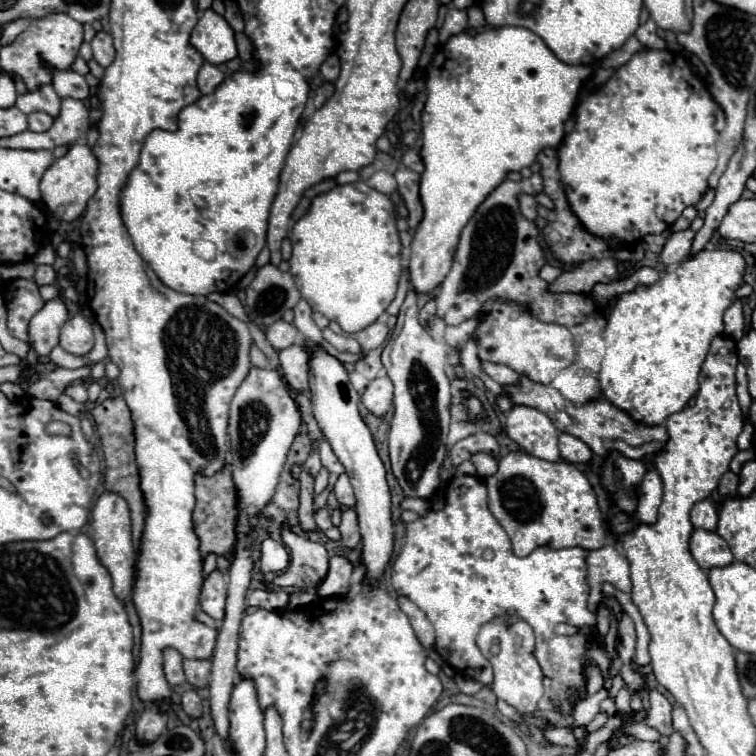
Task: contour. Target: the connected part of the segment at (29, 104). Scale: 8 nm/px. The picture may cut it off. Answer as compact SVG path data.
M43 85L39 91L19 95L17 109L27 115L33 111L43 111L51 117L57 117L61 111L61 97L55 93L55 89L51 85Z

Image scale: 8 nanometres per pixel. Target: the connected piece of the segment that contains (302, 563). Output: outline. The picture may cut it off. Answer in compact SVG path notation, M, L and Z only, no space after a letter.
M283 529L283 541L291 553L291 565L285 575L275 577L275 587L295 587L299 591L317 591L321 579L329 573L329 553L323 543L313 543L305 537Z

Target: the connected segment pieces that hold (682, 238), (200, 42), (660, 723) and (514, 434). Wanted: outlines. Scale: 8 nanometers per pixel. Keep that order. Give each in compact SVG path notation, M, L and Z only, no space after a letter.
M685 229L685 231L673 233L667 239L667 243L665 243L665 247L663 247L661 255L659 255L661 263L667 265L667 267L673 267L673 265L681 263L689 255L689 251L691 251L693 237L695 237L695 231L693 229Z
M207 9L191 33L191 45L213 65L221 65L237 57L237 43L231 25L223 15Z
M651 689L649 691L649 709L645 711L645 725L657 729L661 735L671 735L671 703L665 695Z
M513 407L507 413L505 433L529 455L545 459L545 461L559 461L557 437L559 431L551 423L551 419L531 407Z

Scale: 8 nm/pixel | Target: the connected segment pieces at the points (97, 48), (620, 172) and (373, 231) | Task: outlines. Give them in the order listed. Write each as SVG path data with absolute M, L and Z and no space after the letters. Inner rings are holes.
M99 31L95 35L95 39L91 41L91 49L93 49L93 59L101 67L109 67L109 63L113 63L113 59L115 59L115 47L113 47L113 39L111 39L109 33Z
M643 49L635 53L623 67L619 67L611 75L607 83L599 91L585 95L583 101L579 101L575 109L575 129L573 133L569 133L569 137L563 139L563 151L559 147L559 177L563 183L567 203L571 211L577 215L577 219L581 219L581 225L585 227L585 231L593 231L593 235L601 235L601 239L617 239L617 245L635 245L635 243L641 243L651 233L663 233L665 229L669 229L681 217L685 207L693 207L703 199L705 191L709 189L707 179L717 165L715 143L721 131L725 129L725 113L721 111L721 105L709 95L709 80L701 81L691 71L687 59L669 49Z
M357 181L349 185L337 185L331 191L317 195L311 201L307 215L303 215L295 223L291 243L291 275L301 297L311 305L313 311L319 311L329 321L339 323L345 333L357 333L375 323L395 299L395 291L403 271L395 205L389 195L369 187L367 183Z

